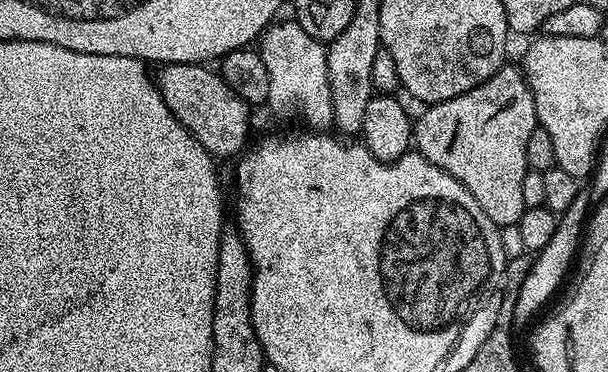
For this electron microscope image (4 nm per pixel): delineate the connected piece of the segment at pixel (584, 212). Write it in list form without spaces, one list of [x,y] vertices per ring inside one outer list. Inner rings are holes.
[[[582,187],[578,195],[574,197],[574,202],[570,203],[570,207],[565,213],[559,216],[554,236],[550,239],[550,243],[533,258],[530,274],[526,275],[526,279],[523,280],[522,287],[519,289],[518,299],[512,306],[512,322],[515,328],[520,329],[520,327],[524,326],[547,303],[548,299],[561,285],[571,261],[573,264],[579,250],[591,205],[591,192]]]

